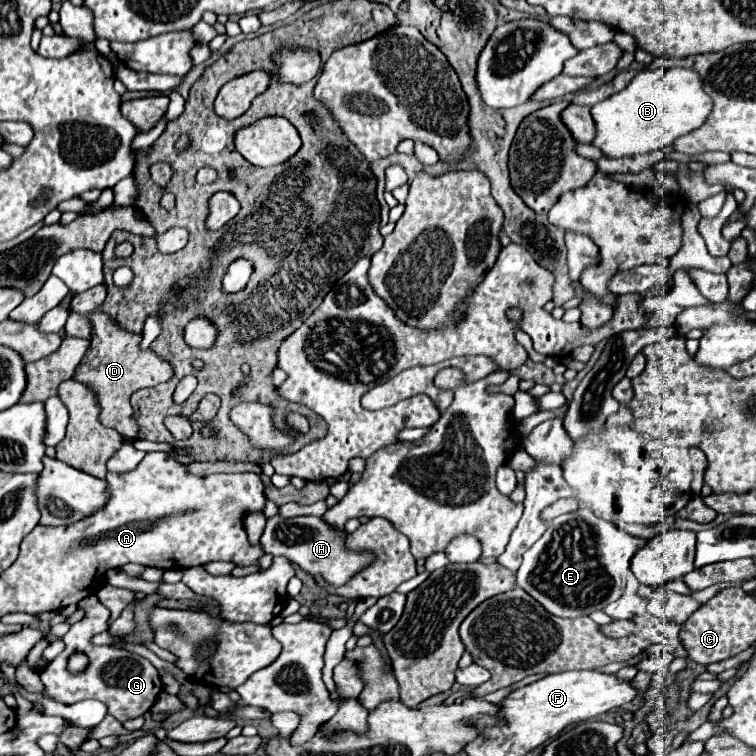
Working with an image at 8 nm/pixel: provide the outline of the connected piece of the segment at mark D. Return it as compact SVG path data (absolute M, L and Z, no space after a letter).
M95 285L93 289L85 291L85 293L77 293L73 295L71 301L71 309L83 315L89 315L93 319L93 333L91 333L91 345L83 357L83 361L79 363L79 367L75 369L75 379L83 381L91 391L95 391L97 395L97 403L101 407L101 423L105 427L117 427L117 431L121 431L121 435L125 439L137 439L137 423L133 421L133 411L129 405L129 397L143 387L153 387L157 383L163 383L167 379L171 379L173 371L171 365L161 361L157 355L153 355L151 349L139 351L139 341L141 335L133 335L129 331L119 329L115 323L111 323L107 319L107 315L95 311L97 305L103 303L107 295L105 285Z

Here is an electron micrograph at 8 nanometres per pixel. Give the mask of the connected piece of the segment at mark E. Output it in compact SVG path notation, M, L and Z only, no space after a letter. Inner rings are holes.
M591 509L559 515L549 521L545 535L523 555L517 585L557 617L589 615L621 597L631 557L643 543L647 539L621 531Z

